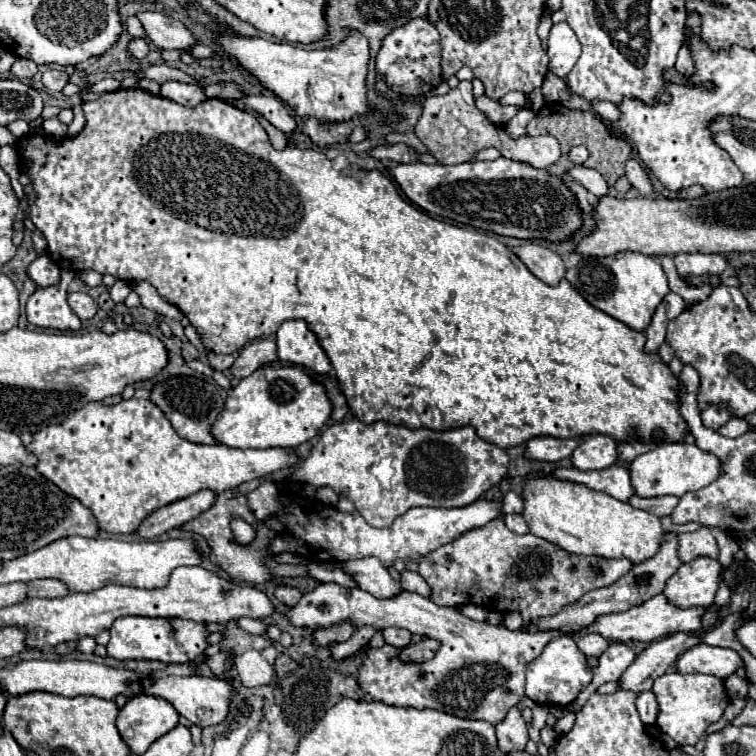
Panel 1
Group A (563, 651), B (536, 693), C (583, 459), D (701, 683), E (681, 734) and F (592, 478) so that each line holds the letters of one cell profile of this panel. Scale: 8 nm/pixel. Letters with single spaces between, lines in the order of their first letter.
A B
C
D E
F

